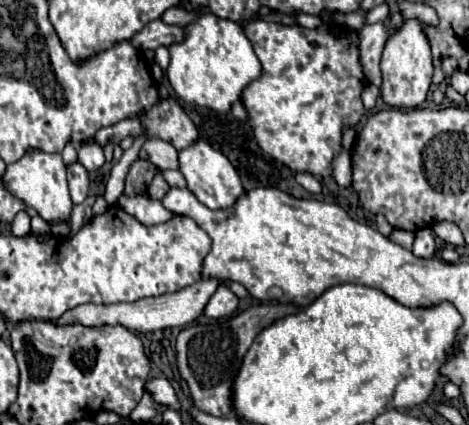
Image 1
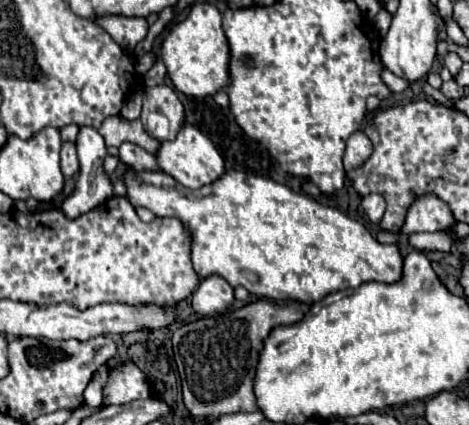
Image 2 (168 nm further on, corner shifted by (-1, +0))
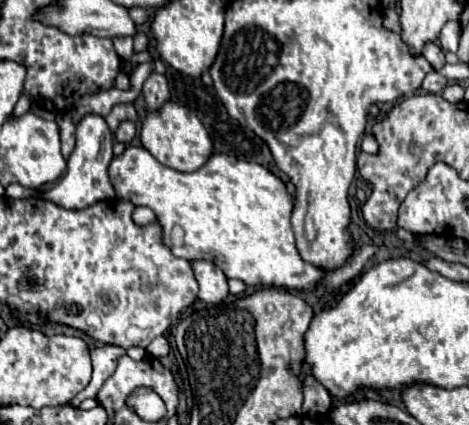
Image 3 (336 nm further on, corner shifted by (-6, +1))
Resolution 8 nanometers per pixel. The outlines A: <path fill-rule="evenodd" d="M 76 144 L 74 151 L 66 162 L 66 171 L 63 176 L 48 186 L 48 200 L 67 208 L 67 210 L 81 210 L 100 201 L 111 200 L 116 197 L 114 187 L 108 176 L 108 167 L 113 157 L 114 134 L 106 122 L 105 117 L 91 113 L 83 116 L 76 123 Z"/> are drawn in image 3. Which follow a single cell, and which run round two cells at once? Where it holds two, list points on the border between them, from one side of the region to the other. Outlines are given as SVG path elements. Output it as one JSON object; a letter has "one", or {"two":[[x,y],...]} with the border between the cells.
{"A":"one"}

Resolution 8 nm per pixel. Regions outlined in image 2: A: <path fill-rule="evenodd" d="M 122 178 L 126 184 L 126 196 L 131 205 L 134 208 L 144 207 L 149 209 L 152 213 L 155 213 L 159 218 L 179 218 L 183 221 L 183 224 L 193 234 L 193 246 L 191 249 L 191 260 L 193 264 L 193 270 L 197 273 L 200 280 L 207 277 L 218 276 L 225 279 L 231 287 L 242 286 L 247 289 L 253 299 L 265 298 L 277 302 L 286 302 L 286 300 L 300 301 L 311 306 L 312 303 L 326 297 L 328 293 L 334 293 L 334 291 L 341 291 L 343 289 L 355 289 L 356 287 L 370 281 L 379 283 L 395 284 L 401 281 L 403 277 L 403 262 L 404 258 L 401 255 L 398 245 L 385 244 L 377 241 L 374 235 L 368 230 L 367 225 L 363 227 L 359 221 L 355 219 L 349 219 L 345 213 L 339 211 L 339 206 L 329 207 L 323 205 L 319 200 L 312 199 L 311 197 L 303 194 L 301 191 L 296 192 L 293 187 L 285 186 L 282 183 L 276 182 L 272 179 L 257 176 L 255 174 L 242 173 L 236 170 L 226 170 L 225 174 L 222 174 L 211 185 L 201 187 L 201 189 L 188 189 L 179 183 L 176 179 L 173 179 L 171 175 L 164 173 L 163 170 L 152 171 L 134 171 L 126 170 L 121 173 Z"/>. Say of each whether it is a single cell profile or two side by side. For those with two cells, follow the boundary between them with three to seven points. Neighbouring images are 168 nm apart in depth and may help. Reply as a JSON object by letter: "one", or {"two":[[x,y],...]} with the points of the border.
{"A":"one"}

